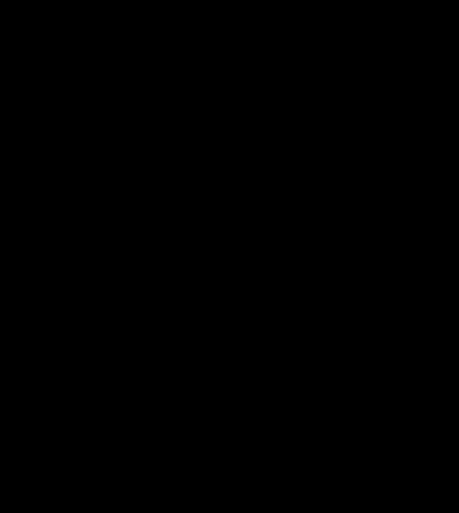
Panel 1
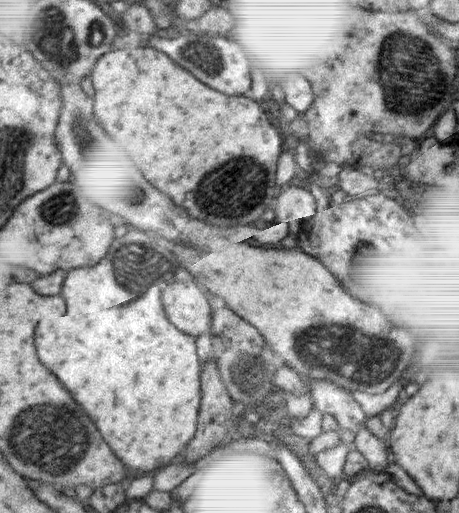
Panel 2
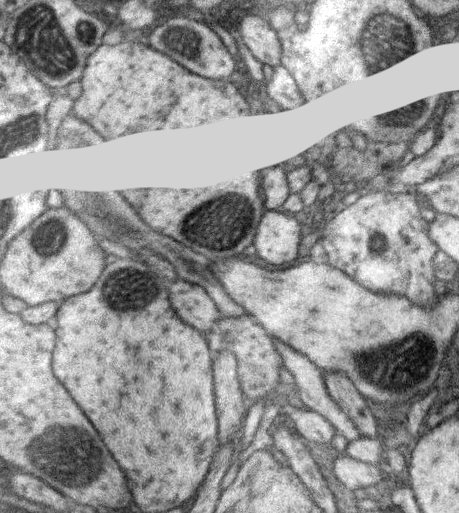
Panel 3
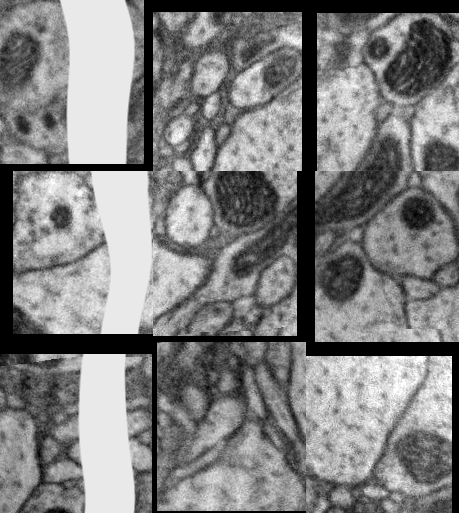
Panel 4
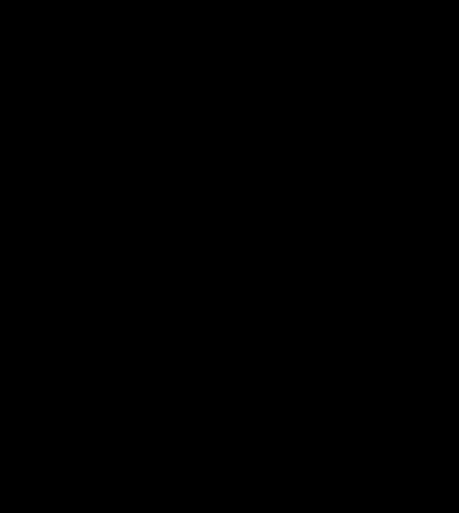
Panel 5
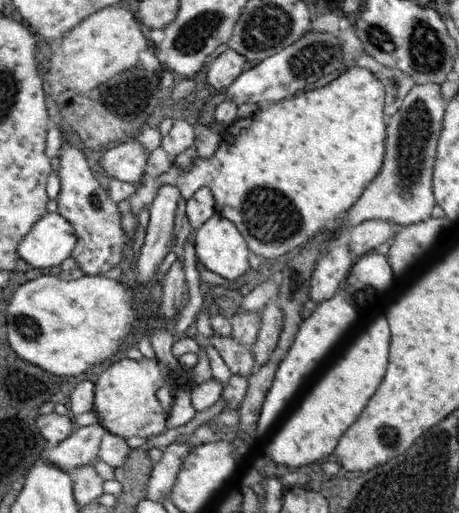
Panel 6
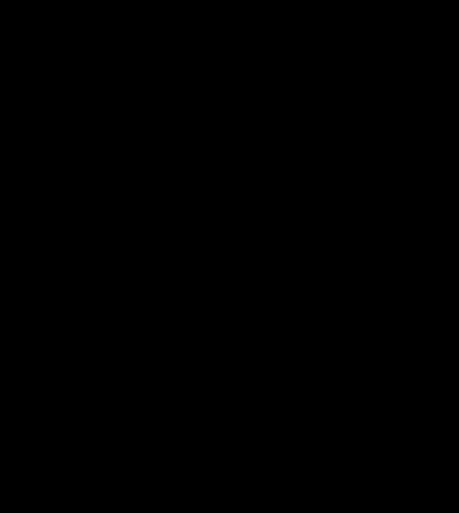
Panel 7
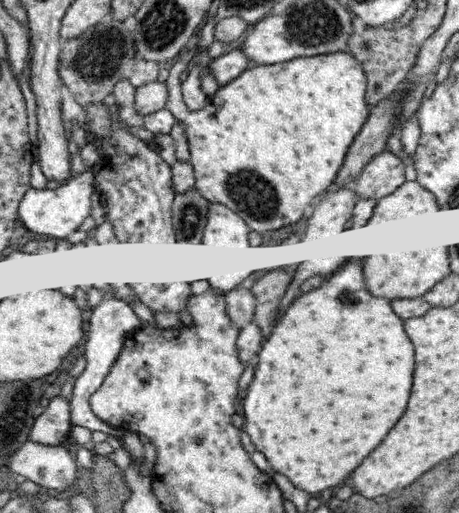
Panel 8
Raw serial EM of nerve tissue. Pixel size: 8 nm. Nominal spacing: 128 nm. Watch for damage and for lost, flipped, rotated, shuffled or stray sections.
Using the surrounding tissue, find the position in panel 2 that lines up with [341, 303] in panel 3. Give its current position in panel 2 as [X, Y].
[325, 294]

